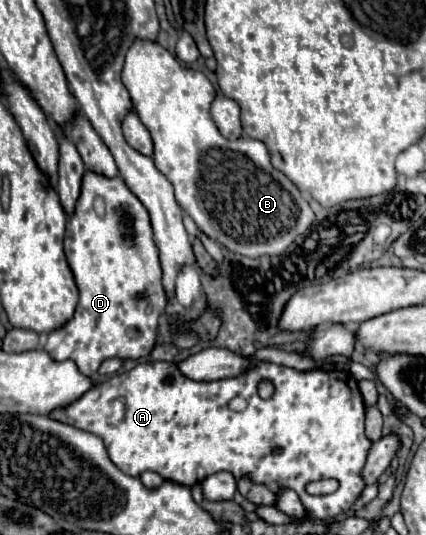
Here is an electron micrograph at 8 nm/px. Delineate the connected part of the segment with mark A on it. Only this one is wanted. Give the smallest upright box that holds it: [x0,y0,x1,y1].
[51,357,371,519]

